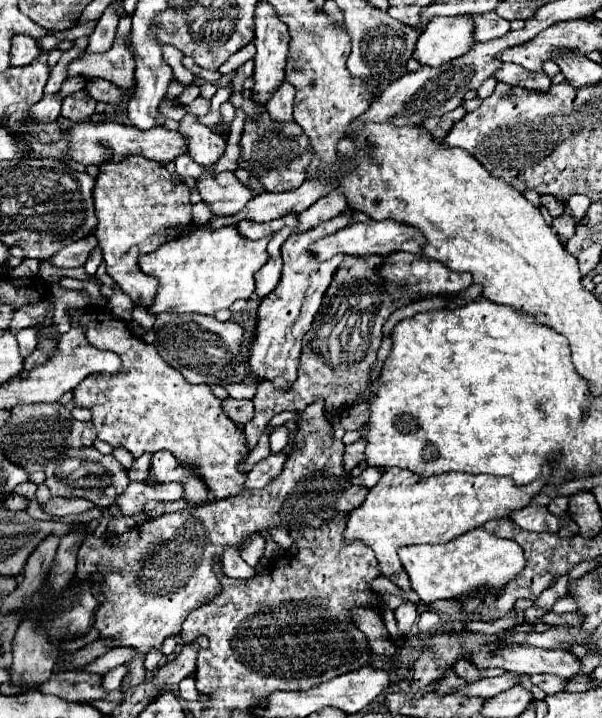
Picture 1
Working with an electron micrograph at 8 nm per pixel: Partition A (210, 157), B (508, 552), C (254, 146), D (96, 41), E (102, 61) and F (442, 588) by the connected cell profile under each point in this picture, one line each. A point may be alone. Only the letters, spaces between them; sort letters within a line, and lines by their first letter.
A
B F
C
D
E

